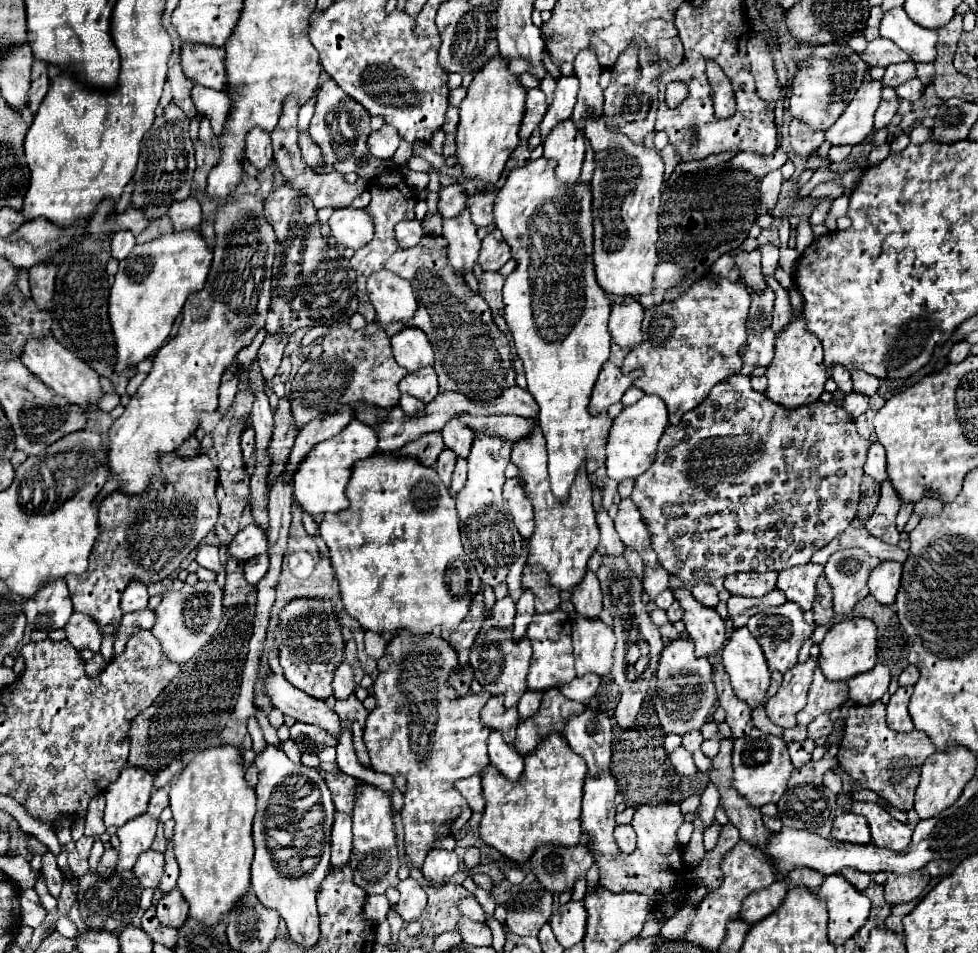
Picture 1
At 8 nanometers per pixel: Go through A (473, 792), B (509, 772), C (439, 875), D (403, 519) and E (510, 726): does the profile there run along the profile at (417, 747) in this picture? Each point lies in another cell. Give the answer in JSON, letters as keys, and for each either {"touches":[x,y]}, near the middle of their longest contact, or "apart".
{"A":{"touches":[461,793]},"B":{"touches":[487,748]},"C":{"touches":[425,857]},"D":{"touches":[413,634]},"E":{"touches":[480,712]}}

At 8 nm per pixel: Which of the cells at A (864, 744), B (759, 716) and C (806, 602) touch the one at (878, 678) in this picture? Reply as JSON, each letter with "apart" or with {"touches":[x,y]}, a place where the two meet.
{"A":{"touches":[868,704]},"B":"apart","C":"apart"}

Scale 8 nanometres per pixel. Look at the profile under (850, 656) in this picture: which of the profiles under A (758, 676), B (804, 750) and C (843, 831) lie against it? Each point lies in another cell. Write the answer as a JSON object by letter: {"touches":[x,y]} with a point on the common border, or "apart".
{"A":"apart","B":"apart","C":"apart"}

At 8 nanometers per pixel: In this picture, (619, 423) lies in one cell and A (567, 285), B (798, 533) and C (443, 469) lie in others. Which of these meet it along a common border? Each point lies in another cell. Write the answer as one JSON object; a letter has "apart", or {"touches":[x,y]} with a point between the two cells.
{"A":{"touches":[608,441]},"B":{"touches":[656,453]},"C":"apart"}

